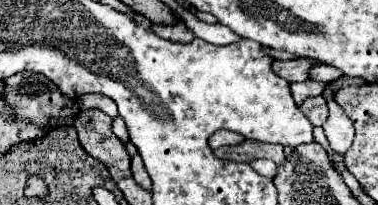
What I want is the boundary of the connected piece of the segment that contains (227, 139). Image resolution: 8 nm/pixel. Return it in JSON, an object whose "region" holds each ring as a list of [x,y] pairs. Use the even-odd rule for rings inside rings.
{"region":[[[221,129],[221,131],[217,131],[217,133],[213,133],[213,135],[209,137],[209,145],[211,145],[213,149],[217,149],[217,147],[223,147],[223,145],[235,145],[235,143],[243,143],[243,139],[245,139],[245,137],[243,137],[241,133]]]}

